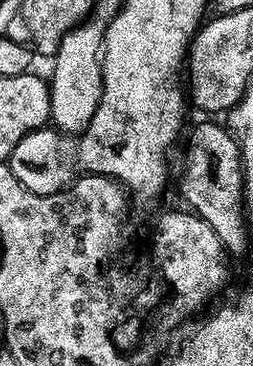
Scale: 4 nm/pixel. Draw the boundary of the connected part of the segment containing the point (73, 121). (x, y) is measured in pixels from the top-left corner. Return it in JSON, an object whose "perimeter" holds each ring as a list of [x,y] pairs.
{"perimeter":[[[89,19],[63,37],[60,50],[54,54],[56,66],[50,76],[52,94],[51,124],[65,135],[79,135],[92,122],[94,111],[104,91],[104,33],[105,22]]]}

